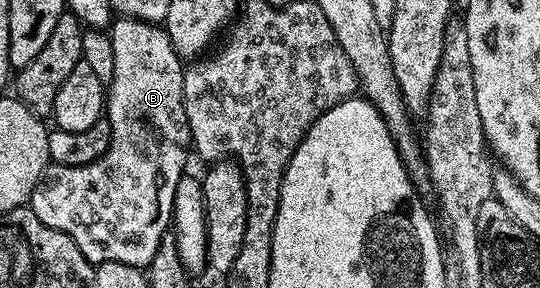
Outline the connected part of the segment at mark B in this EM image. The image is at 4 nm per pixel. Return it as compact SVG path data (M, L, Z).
M117 17L110 27L110 37L114 48L114 76L106 86L106 117L110 124L110 148L101 158L94 160L94 164L85 166L57 166L49 165L48 169L40 177L40 182L34 188L30 208L42 224L50 228L58 228L58 232L66 232L74 244L86 256L86 260L93 264L102 262L121 262L147 268L154 260L154 252L158 252L158 244L169 233L172 220L172 205L174 204L174 192L180 178L185 177L184 165L188 162L190 155L190 135L188 132L188 121L186 120L186 108L184 107L184 71L185 63L176 53L174 44L170 40L167 29L155 22L143 22L137 18Z

